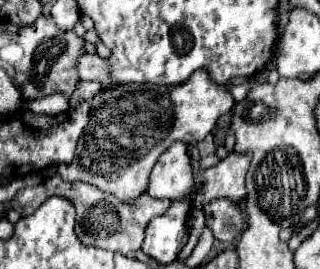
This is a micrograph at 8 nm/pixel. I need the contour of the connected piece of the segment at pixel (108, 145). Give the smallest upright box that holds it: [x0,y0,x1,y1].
[57,70,233,202]

